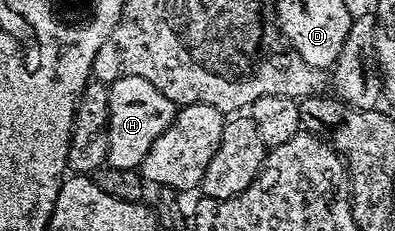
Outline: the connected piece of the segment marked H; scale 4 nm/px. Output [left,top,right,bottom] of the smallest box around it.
[107,76,178,170]

